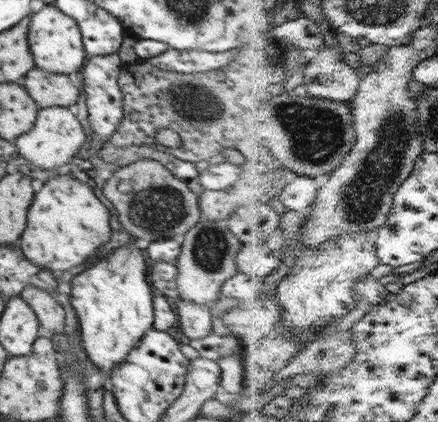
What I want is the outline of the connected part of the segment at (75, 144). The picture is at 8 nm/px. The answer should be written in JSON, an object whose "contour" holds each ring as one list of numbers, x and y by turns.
{"contour":[[52,105,46,109,38,110,34,127,28,133,22,133,16,138,16,153,30,161,34,167,48,171,52,169,56,173,58,167,64,167,70,163,72,157,80,151,80,148,86,143,86,133,84,127,76,117,74,108,68,106]]}

